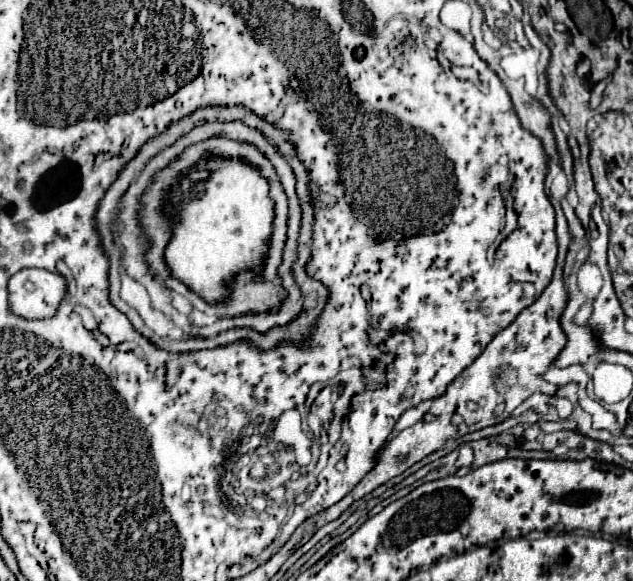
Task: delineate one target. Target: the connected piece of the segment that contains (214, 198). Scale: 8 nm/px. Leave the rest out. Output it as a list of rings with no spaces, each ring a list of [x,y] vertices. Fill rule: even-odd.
[[[211,157],[203,167],[211,169],[213,175],[205,183],[181,183],[179,191],[173,195],[179,201],[179,207],[167,209],[167,213],[177,213],[173,221],[173,239],[167,245],[165,257],[175,277],[179,277],[187,287],[191,287],[197,295],[201,295],[209,303],[223,301],[229,293],[227,283],[235,273],[241,269],[259,269],[263,263],[263,255],[267,251],[267,241],[271,235],[271,221],[273,221],[273,201],[269,199],[269,185],[259,177],[259,169],[251,167],[239,159],[217,159]]]

